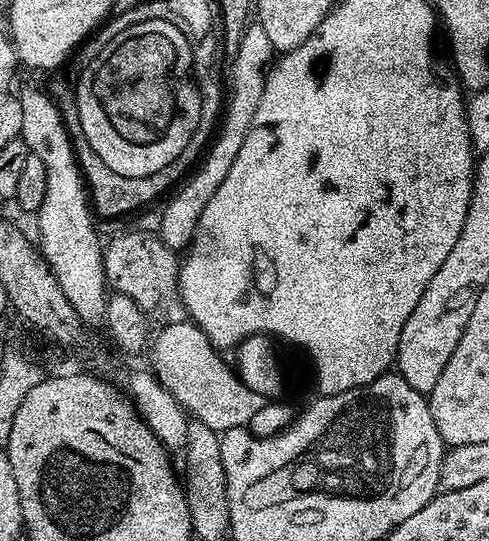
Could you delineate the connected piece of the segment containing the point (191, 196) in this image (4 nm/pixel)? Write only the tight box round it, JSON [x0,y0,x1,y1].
[158,23,274,254]

